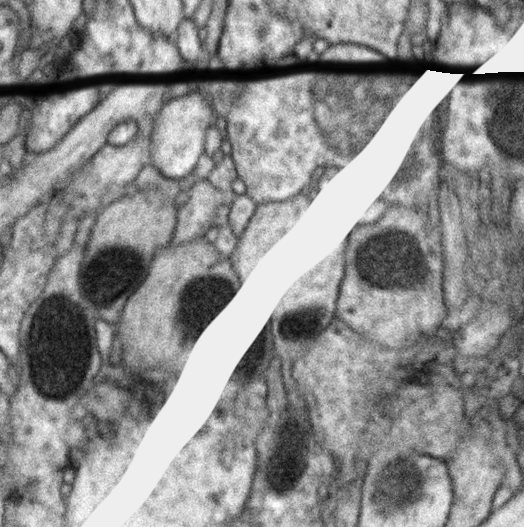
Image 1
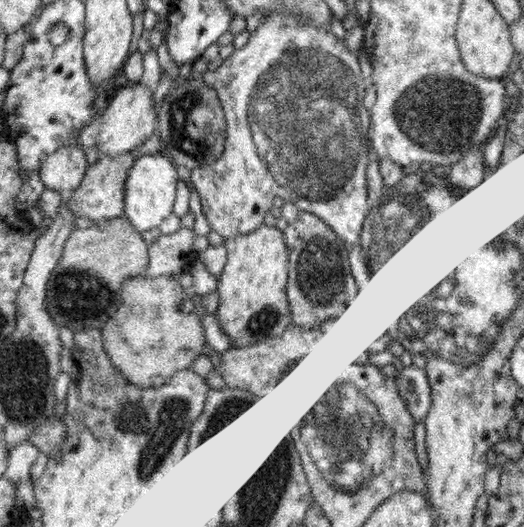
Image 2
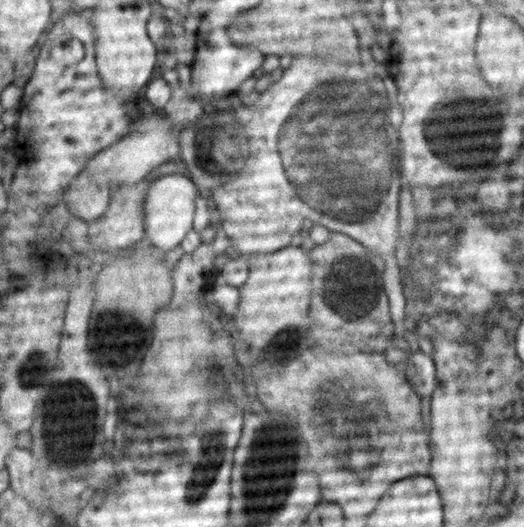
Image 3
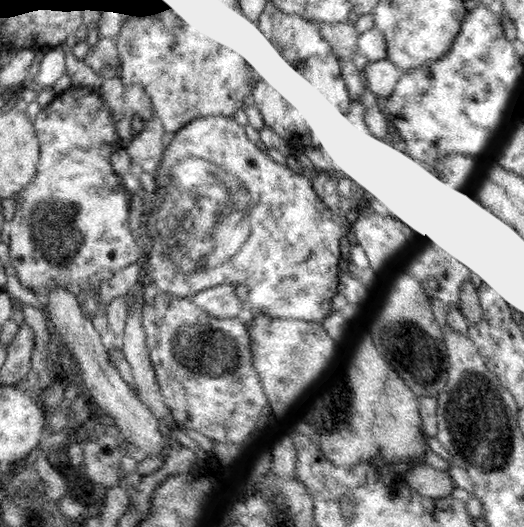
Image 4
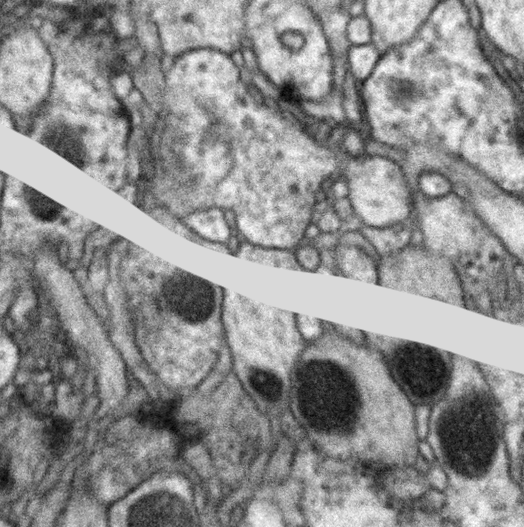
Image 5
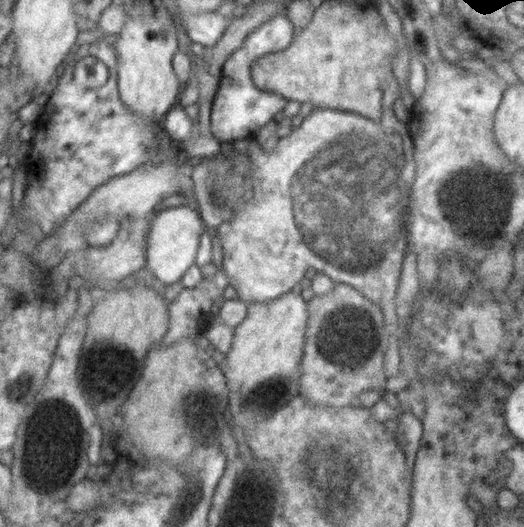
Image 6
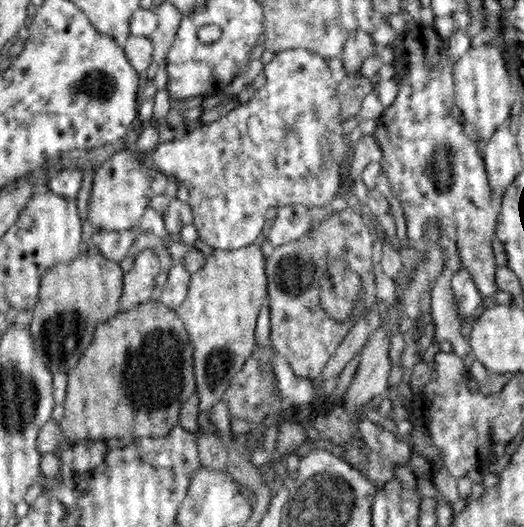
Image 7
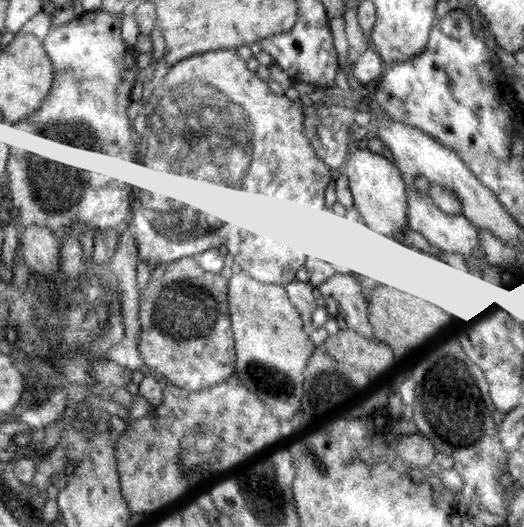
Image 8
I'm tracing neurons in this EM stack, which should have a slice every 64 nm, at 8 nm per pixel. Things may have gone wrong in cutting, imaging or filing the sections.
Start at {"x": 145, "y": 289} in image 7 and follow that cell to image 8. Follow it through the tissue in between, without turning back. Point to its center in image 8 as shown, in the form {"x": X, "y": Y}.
{"x": 345, "y": 302}

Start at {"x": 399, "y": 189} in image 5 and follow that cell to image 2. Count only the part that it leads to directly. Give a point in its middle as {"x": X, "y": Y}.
{"x": 149, "y": 190}

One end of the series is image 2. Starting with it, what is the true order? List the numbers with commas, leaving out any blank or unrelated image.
2, 3, 6, 8, 1, 4, 5, 7

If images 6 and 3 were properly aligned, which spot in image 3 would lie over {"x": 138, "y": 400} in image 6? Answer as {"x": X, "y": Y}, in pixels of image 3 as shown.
{"x": 149, "y": 371}

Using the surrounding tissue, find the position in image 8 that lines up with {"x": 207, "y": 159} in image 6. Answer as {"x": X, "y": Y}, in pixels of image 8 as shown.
{"x": 340, "y": 103}

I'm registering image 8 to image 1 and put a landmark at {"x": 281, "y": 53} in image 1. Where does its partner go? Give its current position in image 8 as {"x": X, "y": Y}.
{"x": 281, "y": 66}

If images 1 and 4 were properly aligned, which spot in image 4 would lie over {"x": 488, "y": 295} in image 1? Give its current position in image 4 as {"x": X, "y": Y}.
{"x": 115, "y": 375}

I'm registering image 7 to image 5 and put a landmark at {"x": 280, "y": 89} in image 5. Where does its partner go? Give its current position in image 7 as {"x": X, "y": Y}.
{"x": 222, "y": 84}

